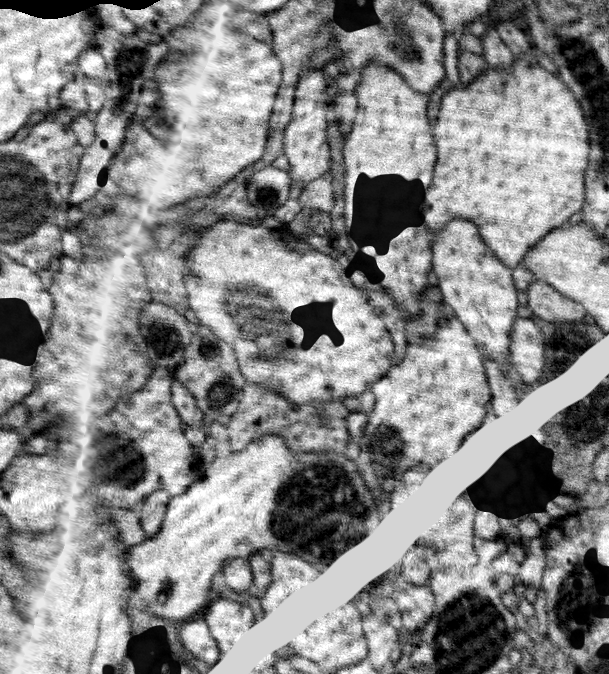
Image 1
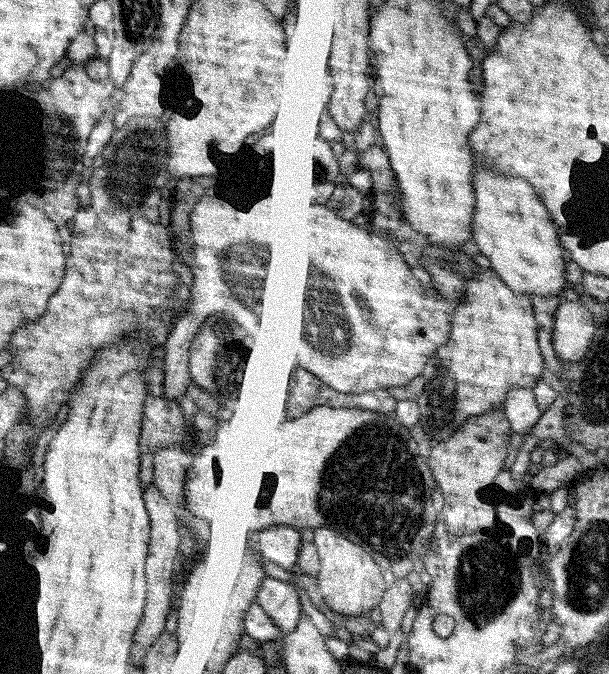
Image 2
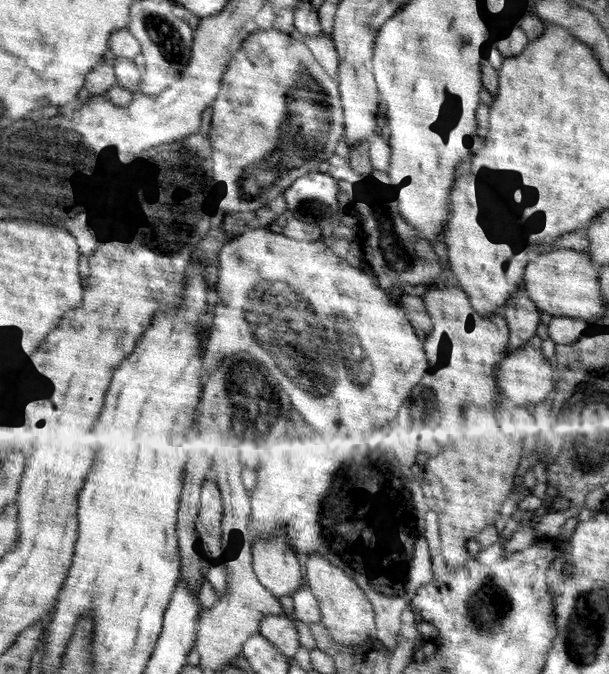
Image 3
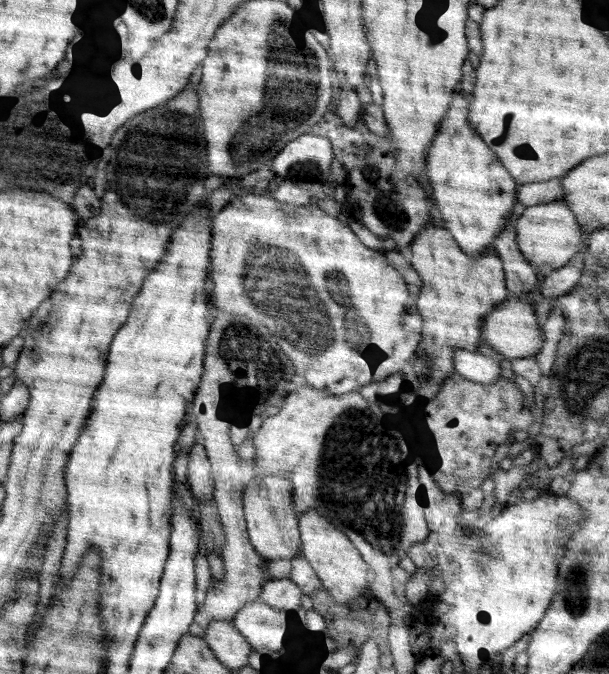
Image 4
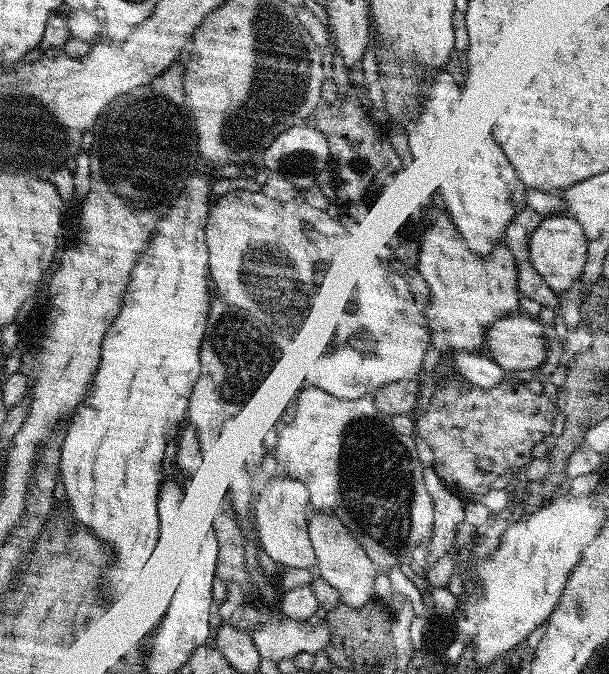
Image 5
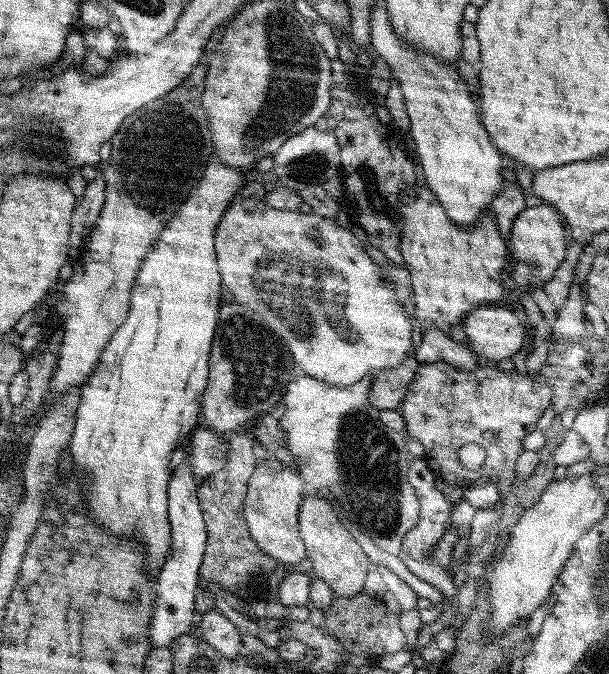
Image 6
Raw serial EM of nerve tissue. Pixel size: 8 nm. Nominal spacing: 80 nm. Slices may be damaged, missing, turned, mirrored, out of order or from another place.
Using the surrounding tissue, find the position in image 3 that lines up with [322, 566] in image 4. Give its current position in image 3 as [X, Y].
[328, 604]

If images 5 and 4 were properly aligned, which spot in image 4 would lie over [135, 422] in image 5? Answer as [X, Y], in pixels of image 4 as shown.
[140, 426]

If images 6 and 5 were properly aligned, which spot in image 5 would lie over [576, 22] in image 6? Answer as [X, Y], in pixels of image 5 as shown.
[596, 37]

